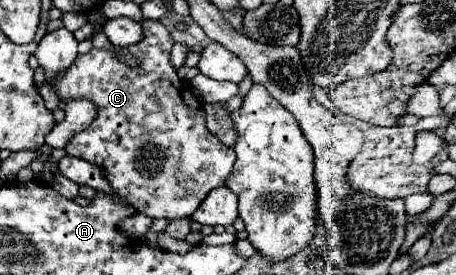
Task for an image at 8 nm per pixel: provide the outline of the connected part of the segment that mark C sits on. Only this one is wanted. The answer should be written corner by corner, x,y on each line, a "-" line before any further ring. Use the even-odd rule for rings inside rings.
144,19
142,33
142,41
130,47
94,47
88,53
78,55
70,69
54,77
54,89
62,103
74,99
92,99
96,105
96,119
90,123
90,127
70,139
66,153
98,165
104,171
110,187
140,213
146,213
152,219
180,219
182,215
192,215
214,187
226,183
234,167
234,151
208,131
204,105
194,99
188,83
178,77
176,67
170,61
170,49
174,45
170,31
160,21
-
122,53
130,53
138,65
120,61

